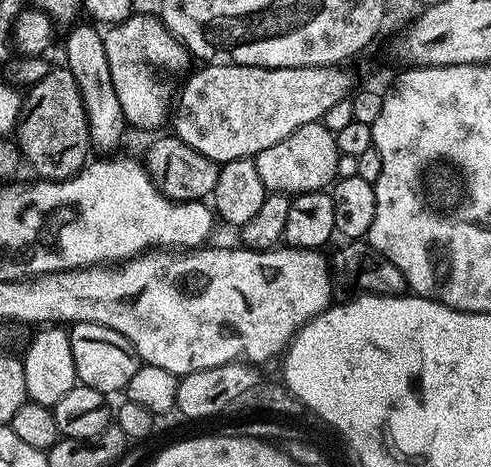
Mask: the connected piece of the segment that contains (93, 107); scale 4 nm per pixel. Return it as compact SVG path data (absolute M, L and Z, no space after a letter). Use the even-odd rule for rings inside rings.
M75 23L72 26L75 27L69 32L64 46L66 56L64 64L80 86L86 117L89 120L91 145L95 149L114 148L122 140L126 123L115 87L112 86L111 71L108 70L107 51L104 50L103 33L93 23L85 23Z

